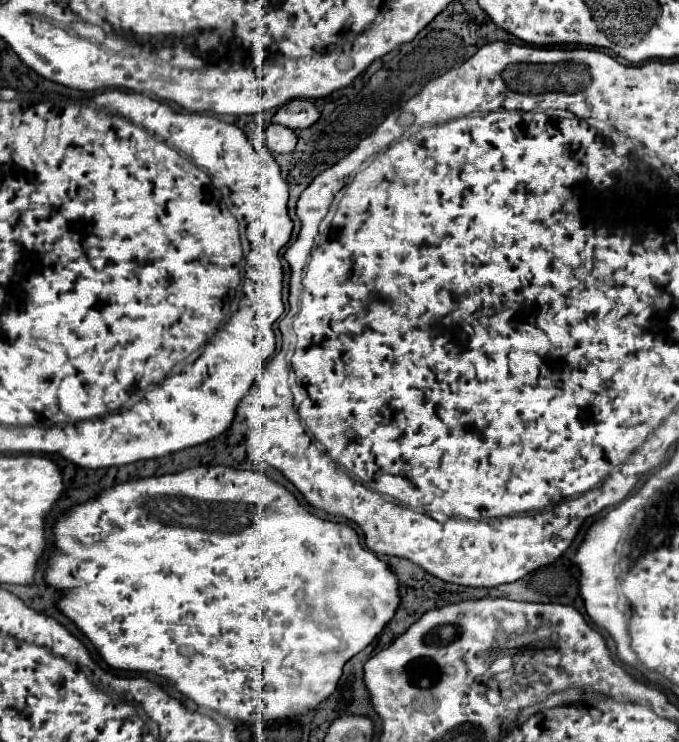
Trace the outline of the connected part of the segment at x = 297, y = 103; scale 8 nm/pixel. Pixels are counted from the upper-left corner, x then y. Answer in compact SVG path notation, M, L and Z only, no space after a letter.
M293 99L277 109L271 123L297 129L297 127L311 127L319 119L319 111L307 99Z

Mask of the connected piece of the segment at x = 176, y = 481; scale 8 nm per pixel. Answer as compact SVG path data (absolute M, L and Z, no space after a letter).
M193 467L173 475L119 483L119 493L101 493L101 497L93 501L71 507L57 519L53 535L55 549L51 551L45 579L63 593L57 607L89 637L109 667L137 673L153 671L171 681L177 691L191 697L197 705L245 723L255 723L259 717L267 721L293 717L317 707L335 691L343 675L343 665L381 633L397 607L397 581L393 581L393 573L385 569L385 563L377 559L375 553L357 543L357 533L347 523L333 523L311 515L283 485L255 471Z

